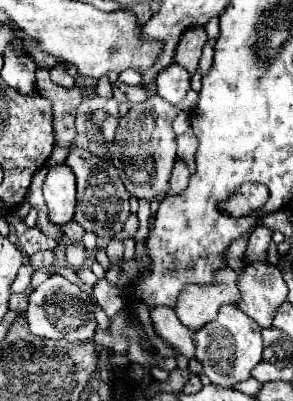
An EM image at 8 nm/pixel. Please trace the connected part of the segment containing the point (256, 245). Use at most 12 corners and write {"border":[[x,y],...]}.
{"border":[[258,225],[248,237],[246,261],[266,261],[272,229]]}

